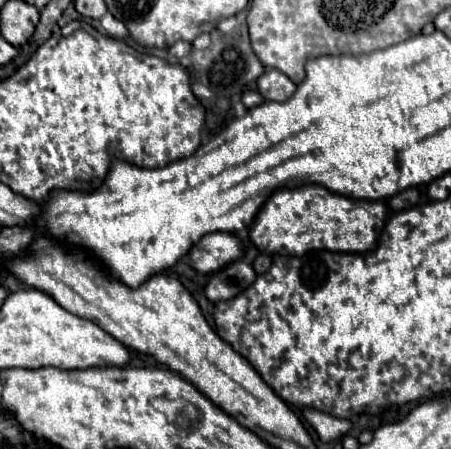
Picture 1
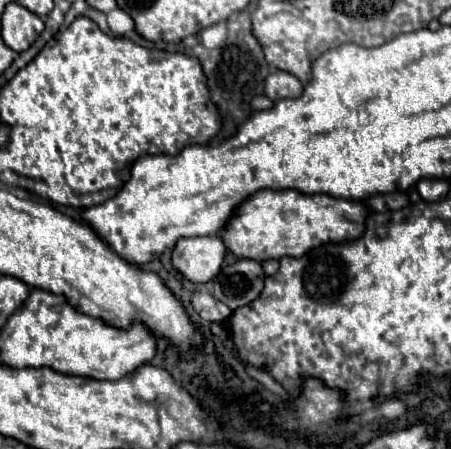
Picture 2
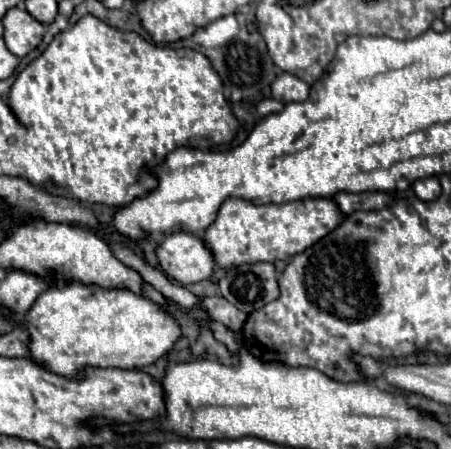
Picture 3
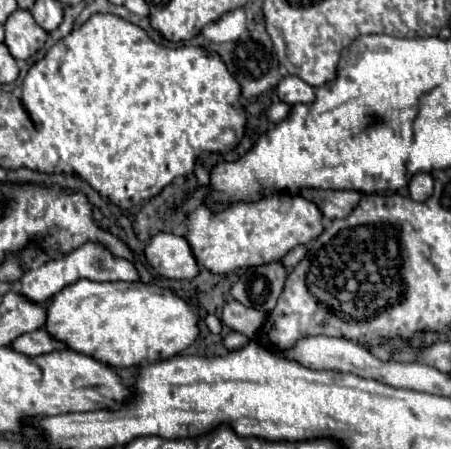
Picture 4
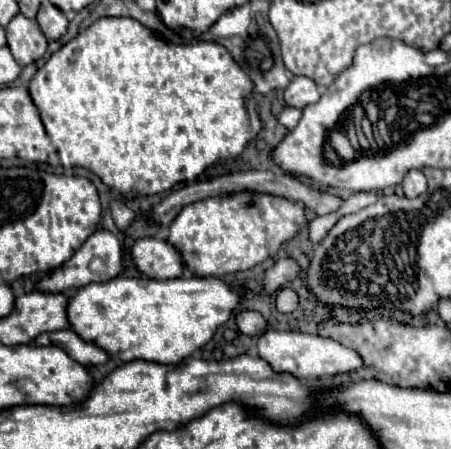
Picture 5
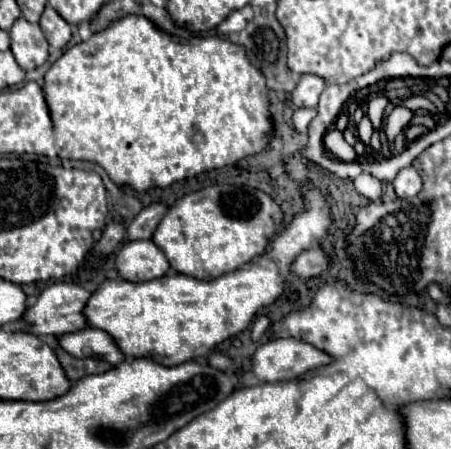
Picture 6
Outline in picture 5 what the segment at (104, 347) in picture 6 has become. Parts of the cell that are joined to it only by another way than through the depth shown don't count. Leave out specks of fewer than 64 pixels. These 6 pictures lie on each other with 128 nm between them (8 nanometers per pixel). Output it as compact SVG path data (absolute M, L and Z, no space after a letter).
M70 328L68 330L56 330L56 332L44 332L34 338L34 346L58 346L68 356L72 356L80 364L104 364L108 360L108 354L94 344L84 342L78 338Z

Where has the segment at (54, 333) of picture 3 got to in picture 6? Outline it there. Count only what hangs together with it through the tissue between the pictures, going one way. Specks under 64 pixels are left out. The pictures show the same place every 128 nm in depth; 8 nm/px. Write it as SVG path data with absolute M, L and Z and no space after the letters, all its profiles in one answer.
M306 188L306 210L286 226L286 230L274 238L274 244L252 264L218 276L214 280L196 280L192 276L184 274L166 274L162 278L150 280L150 282L128 282L128 280L104 280L90 296L88 304L84 306L82 314L86 318L88 328L98 328L110 334L116 342L116 346L122 350L128 358L150 358L164 366L176 366L186 360L194 360L200 356L206 356L216 344L222 340L242 332L248 322L254 318L254 314L266 306L272 304L276 298L284 292L284 278L288 276L288 266L292 260L302 252L320 242L320 238L328 232L330 226L330 208L324 200L324 196L318 190Z

